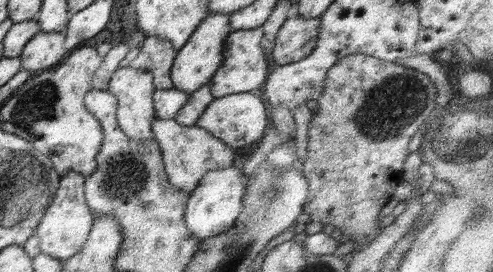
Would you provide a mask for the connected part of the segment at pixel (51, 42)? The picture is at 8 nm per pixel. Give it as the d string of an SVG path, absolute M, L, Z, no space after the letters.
M39 31L27 41L18 56L22 69L33 73L57 66L65 58L65 43L64 32Z

